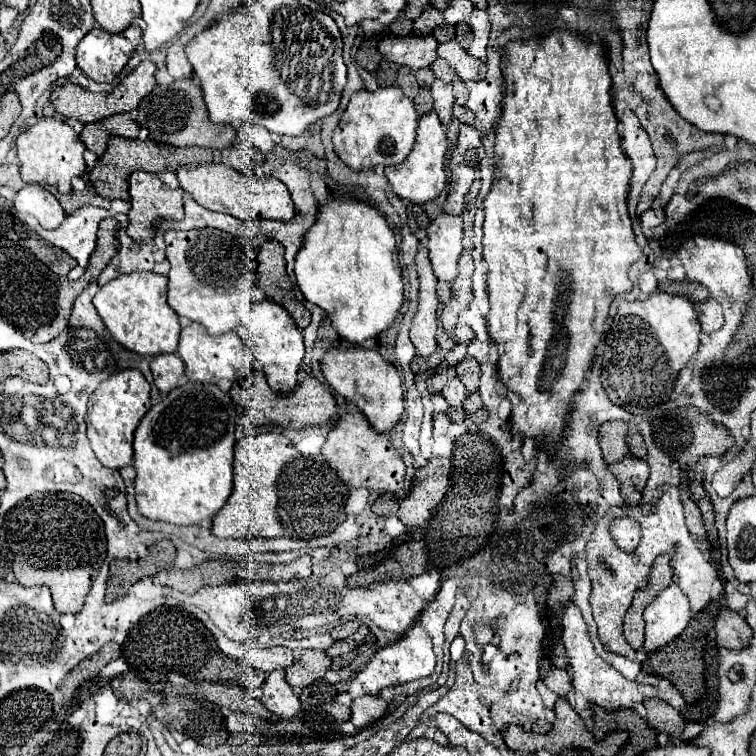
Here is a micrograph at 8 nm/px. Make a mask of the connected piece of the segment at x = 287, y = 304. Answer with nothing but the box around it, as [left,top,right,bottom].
[259,240,311,330]

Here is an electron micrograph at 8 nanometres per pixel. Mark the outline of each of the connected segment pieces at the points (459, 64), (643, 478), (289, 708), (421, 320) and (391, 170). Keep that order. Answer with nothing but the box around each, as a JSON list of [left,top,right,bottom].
[[437,40,487,82],[609,456,649,504],[261,668,301,718],[411,246,437,356],[385,110,447,204]]

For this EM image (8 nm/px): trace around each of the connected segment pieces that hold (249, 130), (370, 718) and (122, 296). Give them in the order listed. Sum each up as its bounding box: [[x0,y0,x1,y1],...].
[[239,124,275,154],[351,696,387,728],[93,272,179,356]]

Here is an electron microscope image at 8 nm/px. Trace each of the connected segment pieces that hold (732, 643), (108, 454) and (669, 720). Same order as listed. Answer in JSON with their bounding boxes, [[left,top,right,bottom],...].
[[715,608,753,648],[87,370,149,468],[643,698,683,738]]

